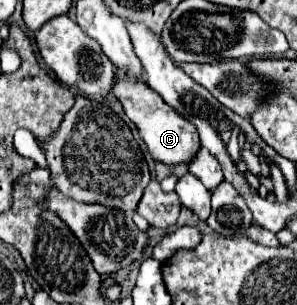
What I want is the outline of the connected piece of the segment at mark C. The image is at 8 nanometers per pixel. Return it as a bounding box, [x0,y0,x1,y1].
[112,71,202,167]

